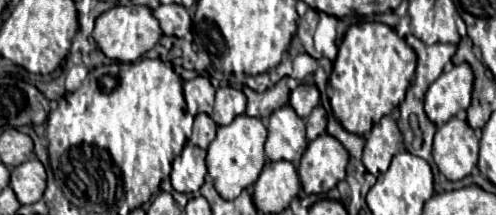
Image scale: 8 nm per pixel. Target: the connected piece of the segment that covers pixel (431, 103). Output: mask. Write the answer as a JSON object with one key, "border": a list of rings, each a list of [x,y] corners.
{"border":[[[466,63],[454,65],[450,71],[442,73],[426,93],[424,109],[430,121],[440,127],[460,109],[468,109],[472,83],[472,69]]]}

